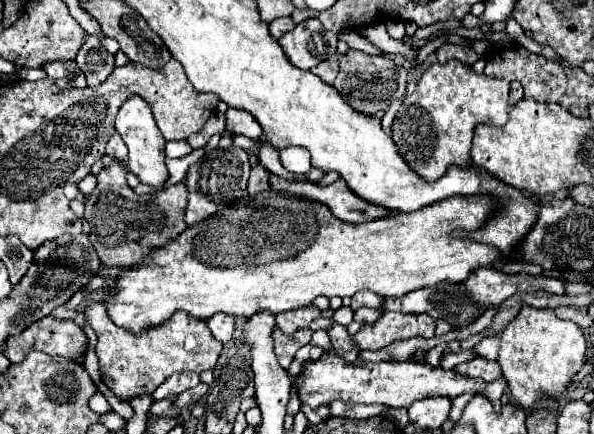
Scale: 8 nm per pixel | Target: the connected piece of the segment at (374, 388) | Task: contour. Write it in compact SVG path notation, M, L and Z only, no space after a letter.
M329 352L329 356L317 360L317 362L305 362L305 370L301 376L295 378L297 390L301 396L301 402L309 404L311 408L317 408L321 404L331 404L333 400L353 402L353 404L385 404L385 406L403 406L409 408L415 400L431 398L431 396L445 396L445 398L457 398L461 394L483 394L491 400L493 406L499 406L499 400L505 390L505 380L497 378L493 382L485 382L481 378L469 378L461 376L455 370L443 370L433 368L429 364L421 362L357 362L347 364L343 358L339 358L335 352Z

